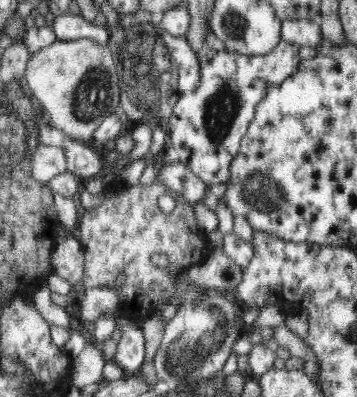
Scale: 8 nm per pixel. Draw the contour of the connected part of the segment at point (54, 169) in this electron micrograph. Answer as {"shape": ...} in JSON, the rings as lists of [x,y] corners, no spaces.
{"shape":[[[39,145],[32,156],[33,178],[44,186],[49,186],[50,180],[66,171],[67,159],[63,148]]]}

